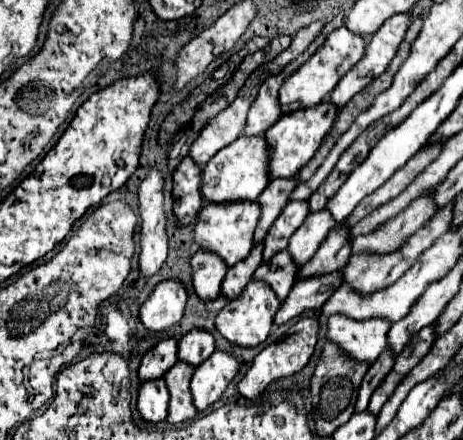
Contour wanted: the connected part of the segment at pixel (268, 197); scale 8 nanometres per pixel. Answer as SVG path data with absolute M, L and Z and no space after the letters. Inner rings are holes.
M273 179L265 191L259 195L257 203L261 207L261 217L255 229L255 243L261 243L263 237L267 235L269 227L273 225L273 221L277 219L277 215L283 211L283 207L289 201L289 193L295 189L297 181L291 179Z

